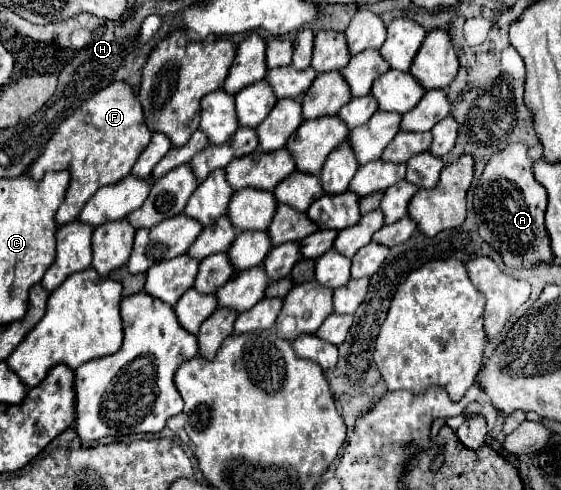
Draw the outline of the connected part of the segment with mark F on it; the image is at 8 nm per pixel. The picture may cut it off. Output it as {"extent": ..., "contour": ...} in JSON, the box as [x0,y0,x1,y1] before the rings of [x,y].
{"extent":[29,82,151,226],"contour":[[[115,82],[85,100],[75,114],[63,120],[51,140],[47,142],[43,154],[33,164],[29,176],[39,180],[49,170],[71,170],[71,184],[67,196],[57,210],[57,224],[63,226],[77,218],[85,202],[101,188],[119,182],[127,176],[137,162],[139,154],[147,148],[151,140],[151,130],[145,122],[143,106],[135,90],[127,82]]]}

